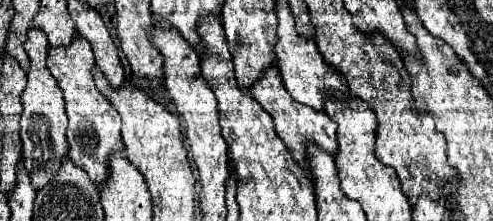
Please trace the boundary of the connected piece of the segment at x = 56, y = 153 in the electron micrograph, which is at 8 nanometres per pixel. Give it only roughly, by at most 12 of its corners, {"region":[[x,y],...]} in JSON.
{"region":[[31,28],[21,92],[23,158],[33,188],[57,174],[67,146],[63,92],[49,42]]}

